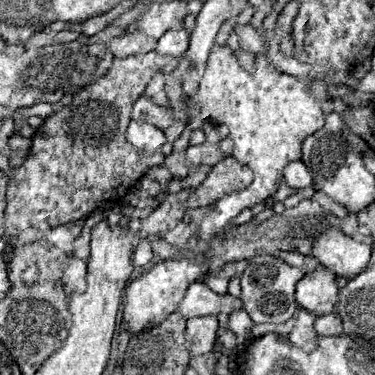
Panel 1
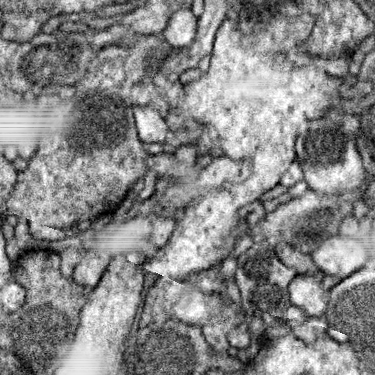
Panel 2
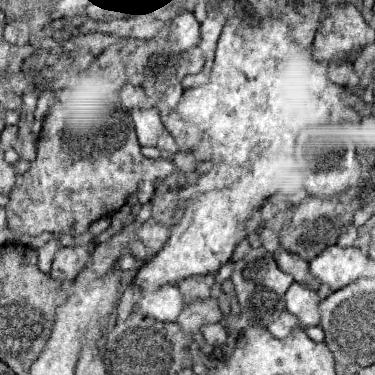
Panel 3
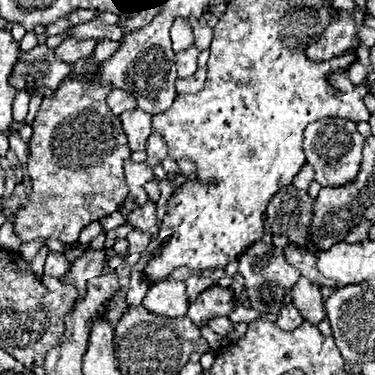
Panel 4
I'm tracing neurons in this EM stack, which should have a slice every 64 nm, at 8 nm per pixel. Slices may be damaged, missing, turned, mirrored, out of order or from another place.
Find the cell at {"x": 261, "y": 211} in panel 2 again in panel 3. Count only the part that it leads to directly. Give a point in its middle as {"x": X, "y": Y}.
{"x": 268, "y": 239}

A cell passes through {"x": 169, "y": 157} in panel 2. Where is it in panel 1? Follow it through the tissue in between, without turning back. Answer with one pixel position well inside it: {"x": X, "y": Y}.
{"x": 207, "y": 154}

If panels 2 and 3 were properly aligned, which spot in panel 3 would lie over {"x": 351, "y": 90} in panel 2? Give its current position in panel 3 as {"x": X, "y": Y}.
{"x": 352, "y": 98}

